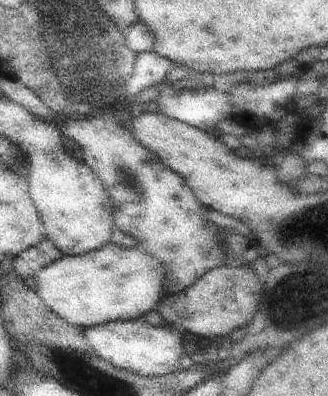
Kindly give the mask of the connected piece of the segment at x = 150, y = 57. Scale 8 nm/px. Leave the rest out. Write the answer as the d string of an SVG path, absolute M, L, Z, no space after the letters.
M144 51L137 54L135 69L132 76L128 79L124 96L136 96L144 88L157 85L165 80L166 74L176 64L168 57L160 56L156 51Z

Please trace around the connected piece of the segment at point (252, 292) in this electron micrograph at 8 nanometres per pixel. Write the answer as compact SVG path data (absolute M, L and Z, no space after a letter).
M220 267L209 270L188 290L170 293L163 298L156 310L170 325L186 330L201 339L228 340L236 328L246 328L258 310L262 296L263 280L251 268Z

